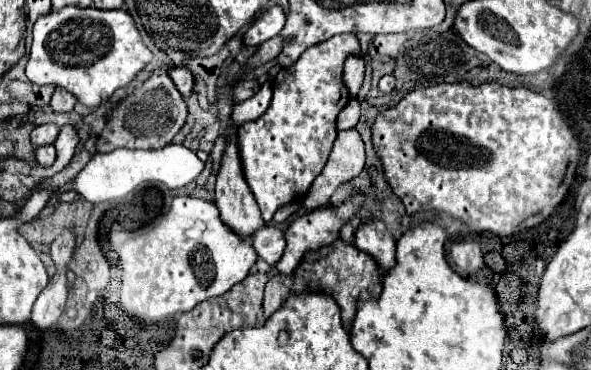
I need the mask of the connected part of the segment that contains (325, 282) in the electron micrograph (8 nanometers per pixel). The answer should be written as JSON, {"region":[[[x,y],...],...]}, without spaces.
{"region":[[[337,239],[335,243],[305,255],[303,263],[299,265],[299,269],[293,275],[275,275],[269,279],[267,287],[265,287],[265,299],[263,299],[263,313],[269,319],[289,297],[297,295],[297,293],[325,293],[331,295],[337,305],[341,307],[341,319],[343,319],[343,329],[349,331],[353,319],[349,317],[349,305],[357,307],[357,299],[361,291],[369,291],[371,297],[379,297],[381,295],[381,275],[375,267],[375,261],[369,259],[367,253],[355,249],[353,245],[347,245],[343,239]]]}

